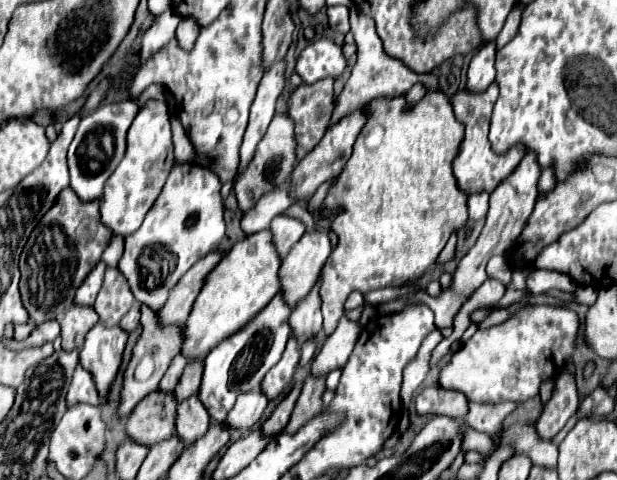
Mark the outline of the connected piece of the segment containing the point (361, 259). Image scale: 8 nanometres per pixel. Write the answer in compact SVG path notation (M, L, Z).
M441 90L427 92L415 106L407 106L405 96L375 98L363 106L367 121L353 144L353 156L343 172L333 180L321 212L333 216L331 228L339 236L327 264L321 272L319 296L323 300L323 330L331 334L343 314L343 304L353 290L363 294L385 288L403 286L425 274L447 244L453 232L467 226L467 196L457 188L451 160L455 158L463 124L453 114L451 100Z

